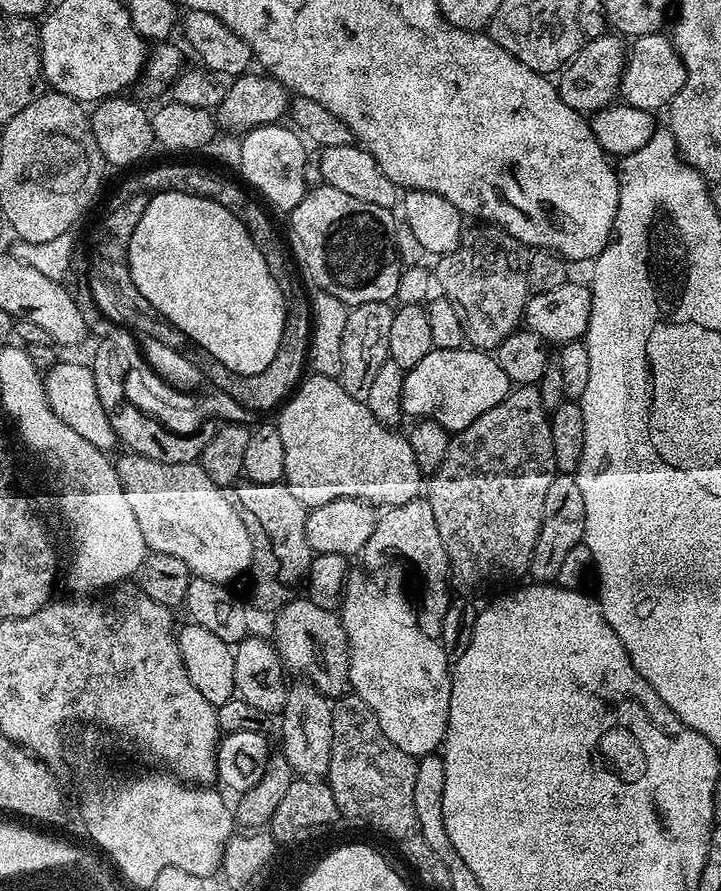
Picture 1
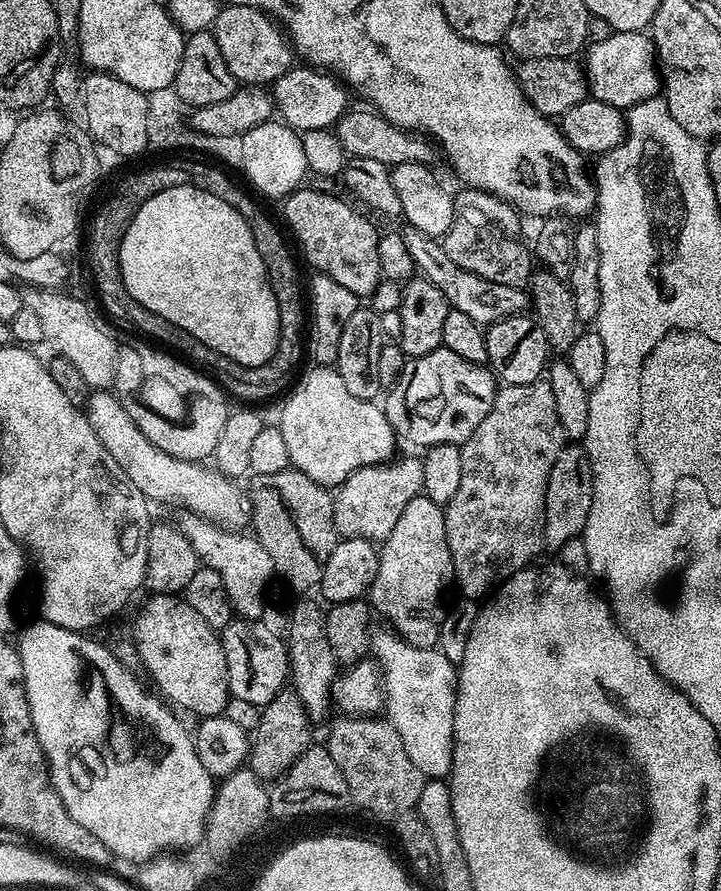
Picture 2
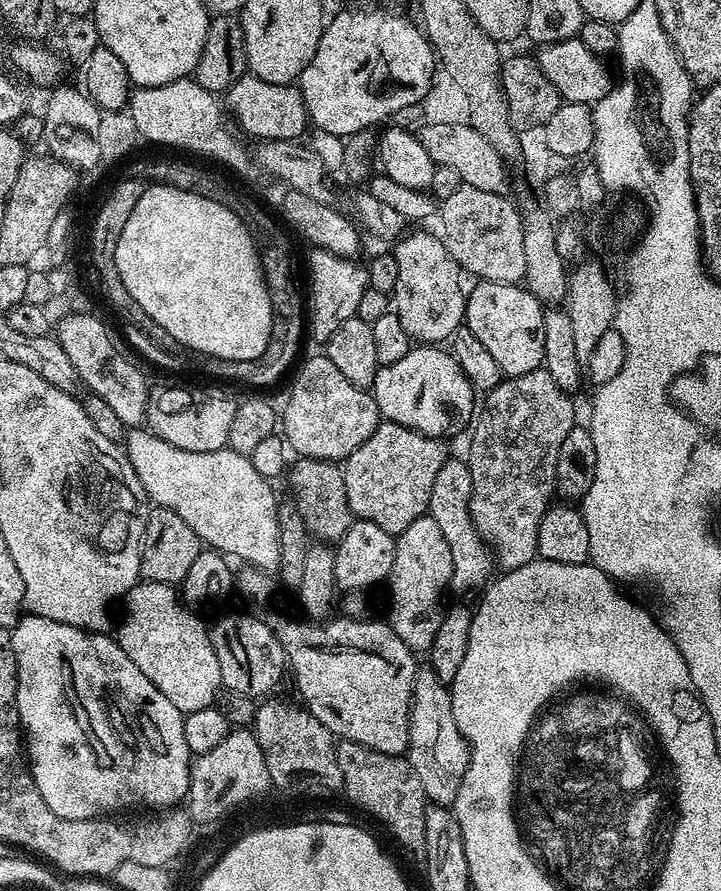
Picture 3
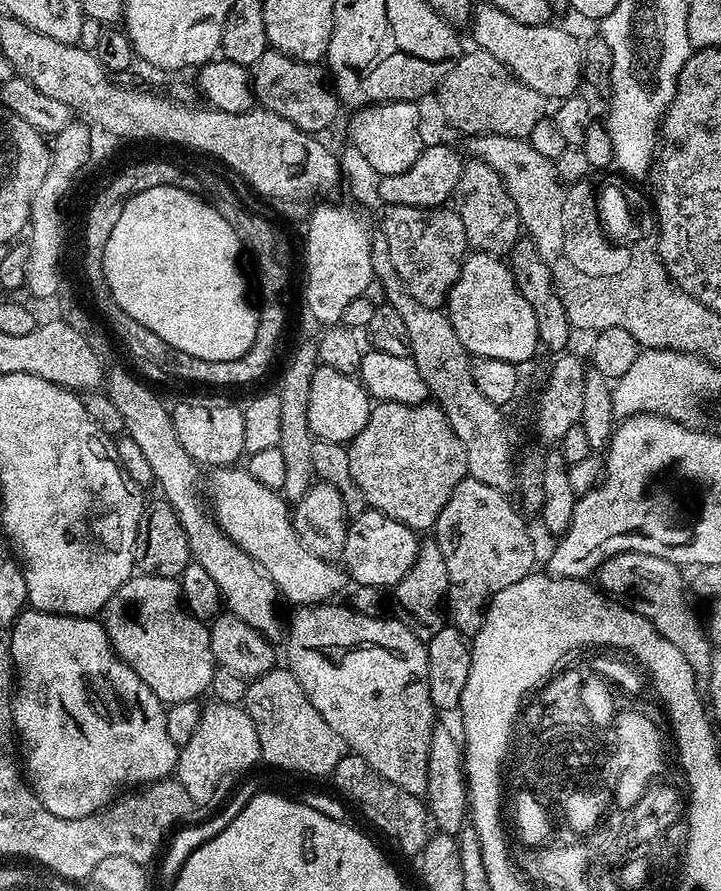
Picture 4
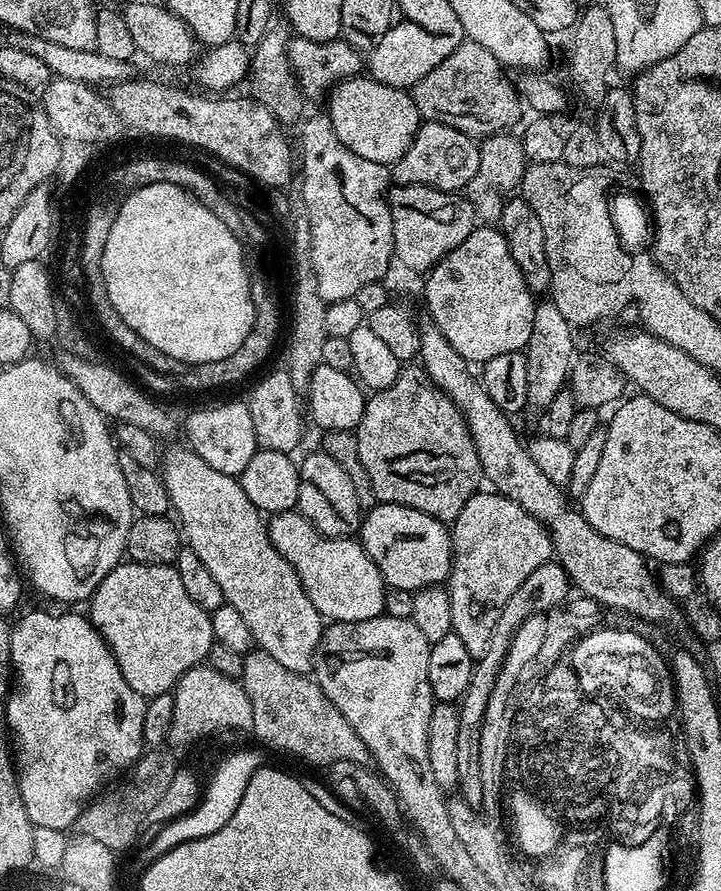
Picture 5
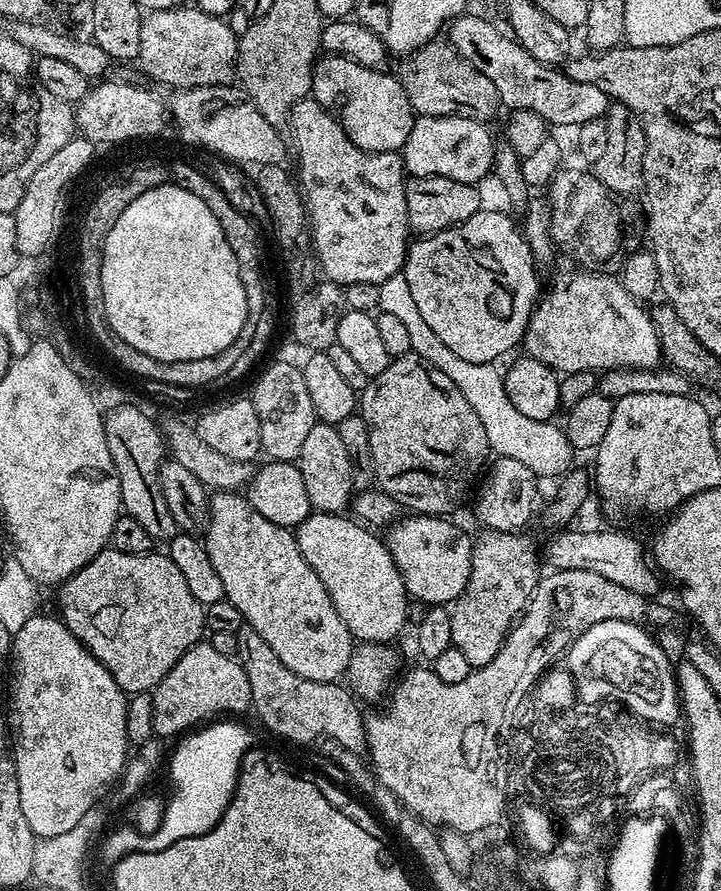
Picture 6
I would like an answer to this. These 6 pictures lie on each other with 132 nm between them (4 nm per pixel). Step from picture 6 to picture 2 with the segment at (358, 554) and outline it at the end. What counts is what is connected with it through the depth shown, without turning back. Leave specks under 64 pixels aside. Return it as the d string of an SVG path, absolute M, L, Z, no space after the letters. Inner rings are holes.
M96 390L88 397L86 415L94 434L98 434L98 442L110 450L110 458L122 466L126 478L142 490L149 501L160 504L177 504L185 513L200 516L229 530L244 530L250 524L250 505L243 491L235 488L233 481L216 471L215 467L205 466L195 460L179 460L166 450L158 450L134 422L130 422L130 414L118 402L118 398L108 390Z

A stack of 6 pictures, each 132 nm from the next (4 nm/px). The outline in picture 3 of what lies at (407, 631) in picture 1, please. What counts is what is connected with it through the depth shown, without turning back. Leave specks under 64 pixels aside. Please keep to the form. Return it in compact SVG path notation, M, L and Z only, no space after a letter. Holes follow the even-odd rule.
M420 670L416 674L416 685L412 691L412 713L410 714L410 738L406 758L414 766L414 774L422 781L422 790L426 790L429 801L436 806L451 806L458 798L458 786L468 769L470 749L468 740L458 730L452 713L452 694L449 685L444 684L430 670Z

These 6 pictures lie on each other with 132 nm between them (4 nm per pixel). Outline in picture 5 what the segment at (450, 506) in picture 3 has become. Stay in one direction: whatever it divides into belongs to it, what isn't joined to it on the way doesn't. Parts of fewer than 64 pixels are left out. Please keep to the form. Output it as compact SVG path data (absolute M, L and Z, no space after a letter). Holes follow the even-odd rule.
M481 490L475 492L462 506L462 514L451 521L452 533L452 573L446 581L446 591L450 598L450 618L452 619L452 633L462 638L466 650L473 661L482 658L490 646L490 638L494 634L494 626L506 606L510 602L510 594L526 582L528 575L538 566L549 563L553 559L552 535L538 518L534 518L522 506L518 506L510 498L500 495L495 490Z

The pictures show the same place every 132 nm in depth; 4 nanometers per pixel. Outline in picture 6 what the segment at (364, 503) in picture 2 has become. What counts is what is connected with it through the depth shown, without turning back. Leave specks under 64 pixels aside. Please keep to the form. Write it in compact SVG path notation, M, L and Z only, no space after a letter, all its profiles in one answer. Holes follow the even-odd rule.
M413 351L408 352L405 356L395 357L392 363L386 366L386 370L382 370L382 374L369 379L364 391L359 393L358 412L366 422L366 430L370 438L372 474L375 483L378 485L379 491L386 493L387 496L393 496L401 509L408 508L404 510L411 510L413 513L425 516L447 517L452 514L448 512L454 511L467 498L468 491L472 488L472 483L477 483L478 477L485 467L486 461L484 462L484 459L490 456L486 430L482 427L482 421L478 419L478 414L474 414L474 410L470 407L470 402L466 402L466 397L462 394L462 390L458 390L458 386L454 386L454 382L450 382L450 378L446 378L446 374L442 374L442 370L438 370L438 366L426 362L426 358L416 355Z

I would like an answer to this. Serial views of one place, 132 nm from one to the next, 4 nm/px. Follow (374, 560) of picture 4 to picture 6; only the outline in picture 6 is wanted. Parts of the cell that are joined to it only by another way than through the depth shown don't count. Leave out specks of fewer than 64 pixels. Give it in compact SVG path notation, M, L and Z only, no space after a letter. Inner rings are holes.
M405 516L408 516L405 520L400 518L387 525L386 543L409 597L413 601L421 600L424 606L451 605L466 590L470 578L473 537L443 516Z

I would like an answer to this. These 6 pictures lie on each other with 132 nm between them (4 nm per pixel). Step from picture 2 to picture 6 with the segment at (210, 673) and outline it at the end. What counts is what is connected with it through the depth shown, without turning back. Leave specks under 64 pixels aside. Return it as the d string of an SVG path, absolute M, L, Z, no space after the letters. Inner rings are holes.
M111 546L86 562L82 570L59 585L59 619L88 647L88 651L110 670L114 682L126 693L152 692L157 684L170 674L174 662L186 654L195 644L201 643L206 632L206 608L190 594L186 578L182 578L178 566L163 551L146 554L122 554Z

